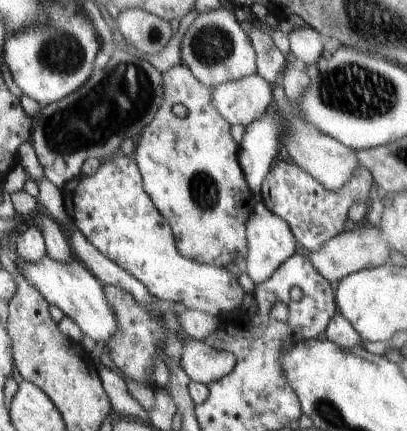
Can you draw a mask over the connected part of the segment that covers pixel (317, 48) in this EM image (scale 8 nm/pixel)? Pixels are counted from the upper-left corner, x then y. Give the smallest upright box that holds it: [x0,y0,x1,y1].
[287,26,324,65]

